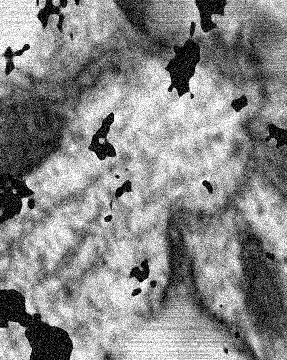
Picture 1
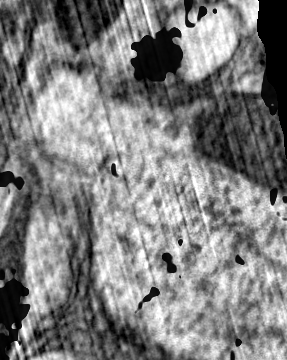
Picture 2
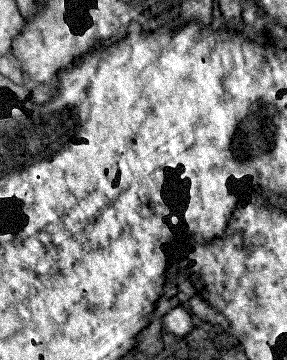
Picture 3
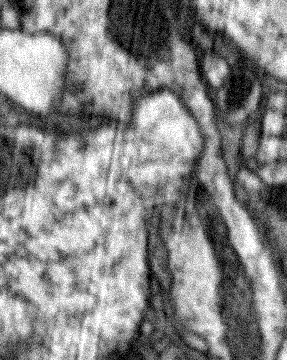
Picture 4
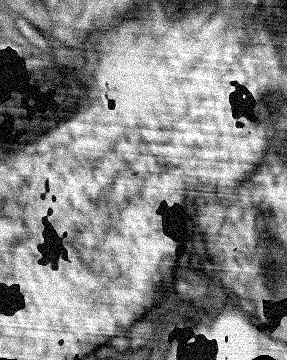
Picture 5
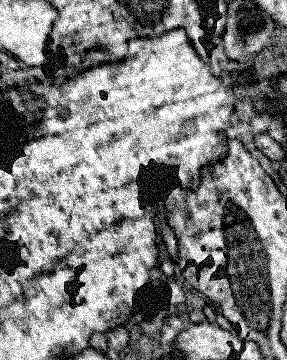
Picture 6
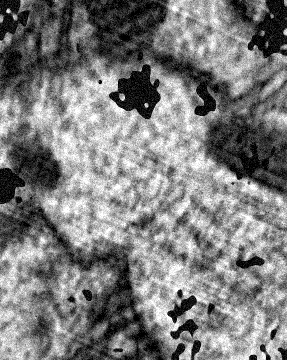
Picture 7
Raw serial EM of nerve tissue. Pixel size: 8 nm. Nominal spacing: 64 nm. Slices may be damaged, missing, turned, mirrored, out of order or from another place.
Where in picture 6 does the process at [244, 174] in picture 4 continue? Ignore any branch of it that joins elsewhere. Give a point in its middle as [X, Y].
[267, 146]

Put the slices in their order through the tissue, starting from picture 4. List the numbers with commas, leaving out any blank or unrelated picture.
4, 2, 6, 1, 5, 7, 3

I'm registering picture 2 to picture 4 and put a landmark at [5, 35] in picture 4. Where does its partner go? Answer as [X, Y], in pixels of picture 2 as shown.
[221, 6]

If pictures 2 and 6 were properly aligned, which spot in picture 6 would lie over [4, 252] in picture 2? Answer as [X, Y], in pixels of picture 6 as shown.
[241, 221]

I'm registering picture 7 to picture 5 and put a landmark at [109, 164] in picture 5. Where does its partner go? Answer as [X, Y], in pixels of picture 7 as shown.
[200, 218]

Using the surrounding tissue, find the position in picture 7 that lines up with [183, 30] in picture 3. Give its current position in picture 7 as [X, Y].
[98, 53]

